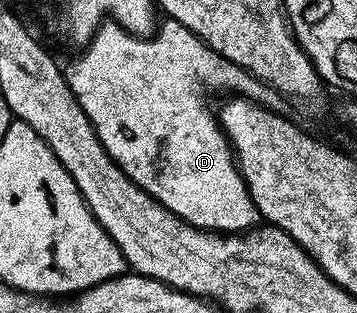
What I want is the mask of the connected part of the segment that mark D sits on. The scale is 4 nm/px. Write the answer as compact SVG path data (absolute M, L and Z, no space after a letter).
M106 21L98 27L97 31L93 35L92 39L89 40L87 46L84 48L85 51L81 55L81 60L78 61L77 64L73 67L73 72L70 70L68 72L67 78L69 80L69 88L73 90L75 93L75 97L79 101L79 105L83 109L83 113L87 113L87 117L91 121L91 125L95 130L97 130L97 136L99 137L99 141L102 145L107 149L107 153L110 157L118 163L118 165L123 169L123 173L127 173L127 177L131 177L132 179L137 180L137 184L141 186L141 188L146 191L151 197L155 197L168 209L171 213L175 213L181 219L187 220L193 227L200 227L203 231L215 231L218 233L240 233L242 231L250 230L259 223L259 216L257 214L257 206L255 205L255 201L251 201L251 193L247 189L247 185L243 181L243 177L241 176L241 172L237 169L237 160L235 158L235 152L232 147L229 146L228 139L225 138L225 132L222 131L221 125L218 119L218 116L215 114L214 108L213 111L209 107L205 107L205 91L229 91L225 93L232 93L237 97L244 97L247 99L252 99L253 102L261 104L263 107L267 107L270 109L276 108L279 102L279 96L276 91L273 90L272 87L267 87L265 84L260 83L258 79L256 79L251 73L247 73L244 71L239 65L235 65L231 61L227 61L227 57L223 57L219 53L215 53L215 49L211 49L201 38L198 37L195 33L191 33L191 29L187 29L183 25L179 25L178 23L173 23L172 25L168 25L169 27L164 27L164 25L158 26L154 34L148 37L142 37L139 35L133 35L129 31L125 31L122 27L118 25L118 23L112 21Z

